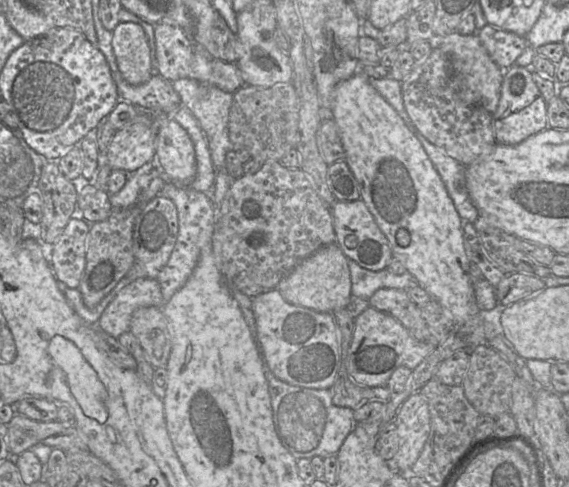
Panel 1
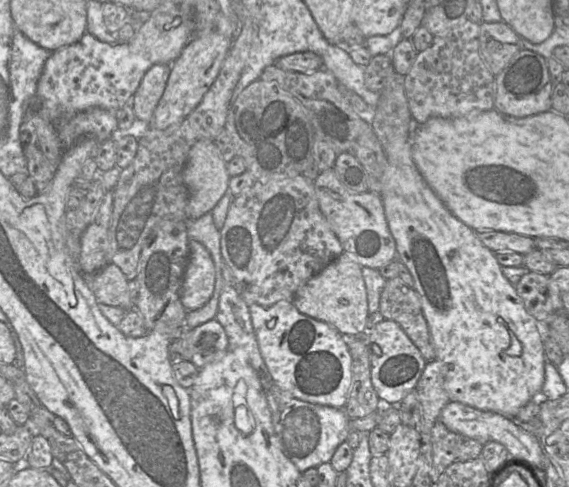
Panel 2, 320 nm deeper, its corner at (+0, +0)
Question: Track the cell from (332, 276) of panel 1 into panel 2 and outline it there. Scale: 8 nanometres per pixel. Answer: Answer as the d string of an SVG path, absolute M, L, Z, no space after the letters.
M342 252L299 287L293 297L293 305L300 313L328 324L342 336L361 335L365 331L369 316L367 293L361 268L362 266L355 262L351 255Z

